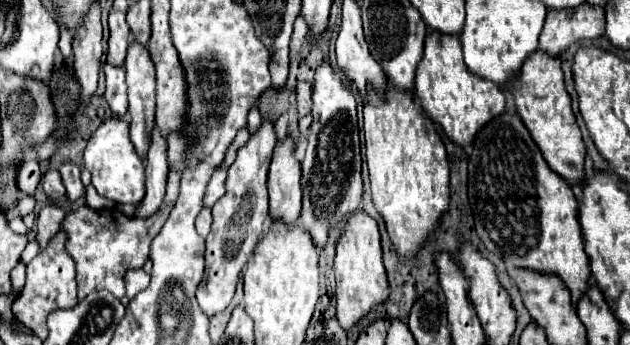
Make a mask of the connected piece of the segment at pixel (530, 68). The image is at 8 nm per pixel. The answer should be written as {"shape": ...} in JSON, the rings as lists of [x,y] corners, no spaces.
{"shape":[[[536,50],[520,70],[520,76],[514,84],[508,86],[514,94],[516,110],[530,130],[534,142],[538,144],[548,166],[558,172],[570,186],[582,186],[586,178],[586,146],[582,142],[580,128],[576,126],[576,116],[572,112],[572,100],[564,86],[564,74],[558,58],[546,58],[540,50]]]}

